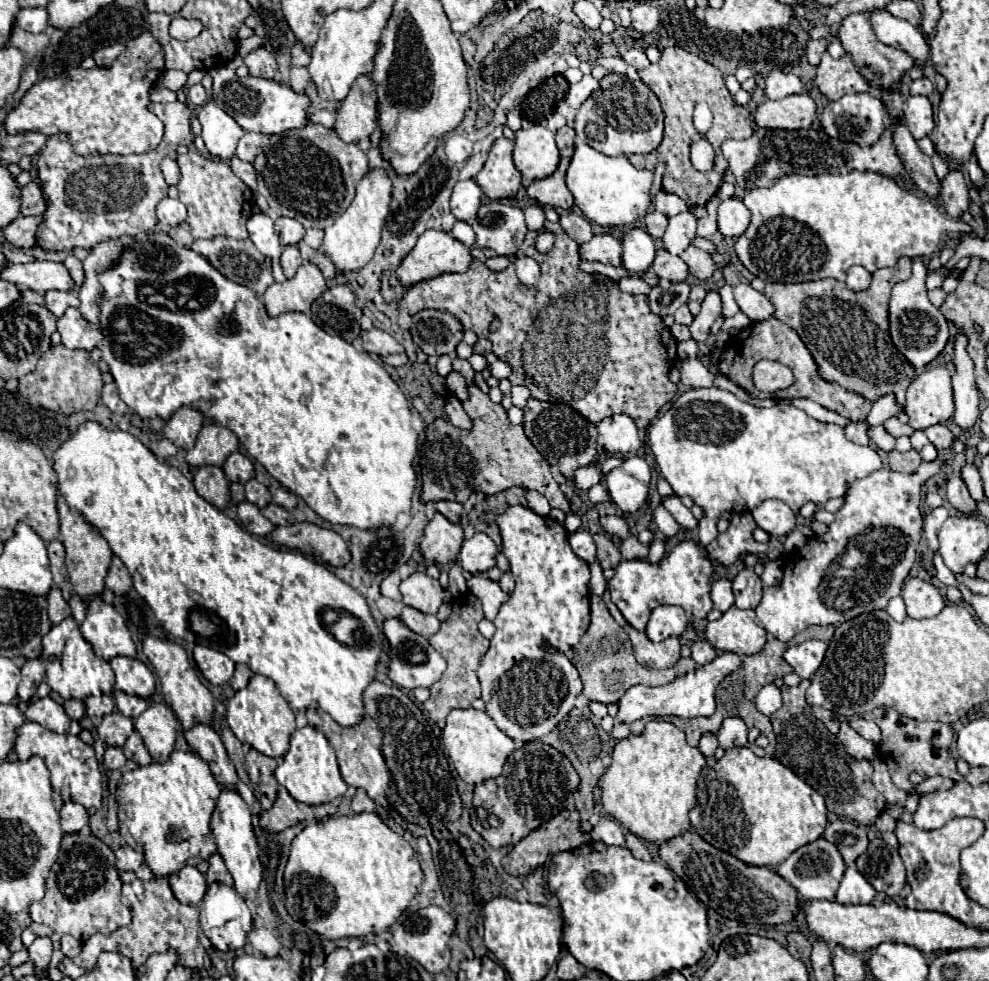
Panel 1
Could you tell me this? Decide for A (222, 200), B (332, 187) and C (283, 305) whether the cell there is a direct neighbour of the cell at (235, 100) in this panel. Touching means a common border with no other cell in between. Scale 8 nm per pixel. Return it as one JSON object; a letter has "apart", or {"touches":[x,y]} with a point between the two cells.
{"A":"apart","B":{"touches":[288,130]},"C":"apart"}

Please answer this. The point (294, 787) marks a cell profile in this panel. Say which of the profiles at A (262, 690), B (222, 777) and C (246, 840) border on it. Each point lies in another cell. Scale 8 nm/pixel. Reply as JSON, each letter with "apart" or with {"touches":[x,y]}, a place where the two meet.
{"A":{"touches":[288,744]},"B":"apart","C":"apart"}

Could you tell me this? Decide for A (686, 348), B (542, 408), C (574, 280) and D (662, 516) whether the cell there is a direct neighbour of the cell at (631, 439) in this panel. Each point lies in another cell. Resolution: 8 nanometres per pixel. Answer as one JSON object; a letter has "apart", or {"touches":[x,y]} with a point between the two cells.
{"A":"apart","B":{"touches":[597,438]},"C":{"touches":[623,414]},"D":"apart"}

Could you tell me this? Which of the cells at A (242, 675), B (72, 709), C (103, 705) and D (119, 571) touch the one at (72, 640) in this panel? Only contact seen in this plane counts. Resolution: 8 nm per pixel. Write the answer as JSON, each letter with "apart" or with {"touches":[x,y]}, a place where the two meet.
{"A":"apart","B":{"touches":[75,698]},"C":{"touches":[98,695]},"D":"apart"}

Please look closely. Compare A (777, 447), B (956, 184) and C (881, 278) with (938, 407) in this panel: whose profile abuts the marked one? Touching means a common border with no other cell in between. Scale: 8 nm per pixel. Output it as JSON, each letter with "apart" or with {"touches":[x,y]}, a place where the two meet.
{"A":"apart","B":"apart","C":{"touches":[907,389]}}

